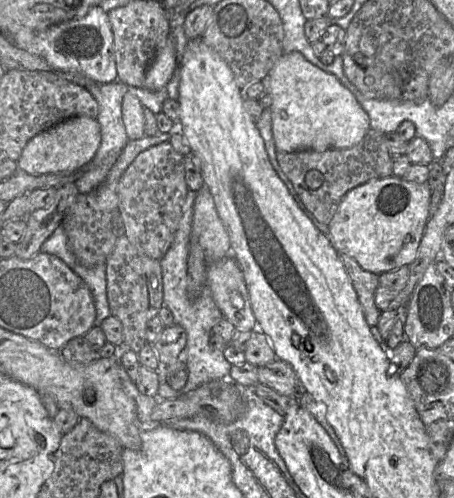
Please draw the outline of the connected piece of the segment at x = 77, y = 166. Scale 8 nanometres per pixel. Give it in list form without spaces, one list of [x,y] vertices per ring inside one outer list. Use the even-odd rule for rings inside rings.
[[[71,117],[31,138],[16,162],[17,168],[31,175],[77,172],[91,163],[100,142],[101,129],[95,118]]]

